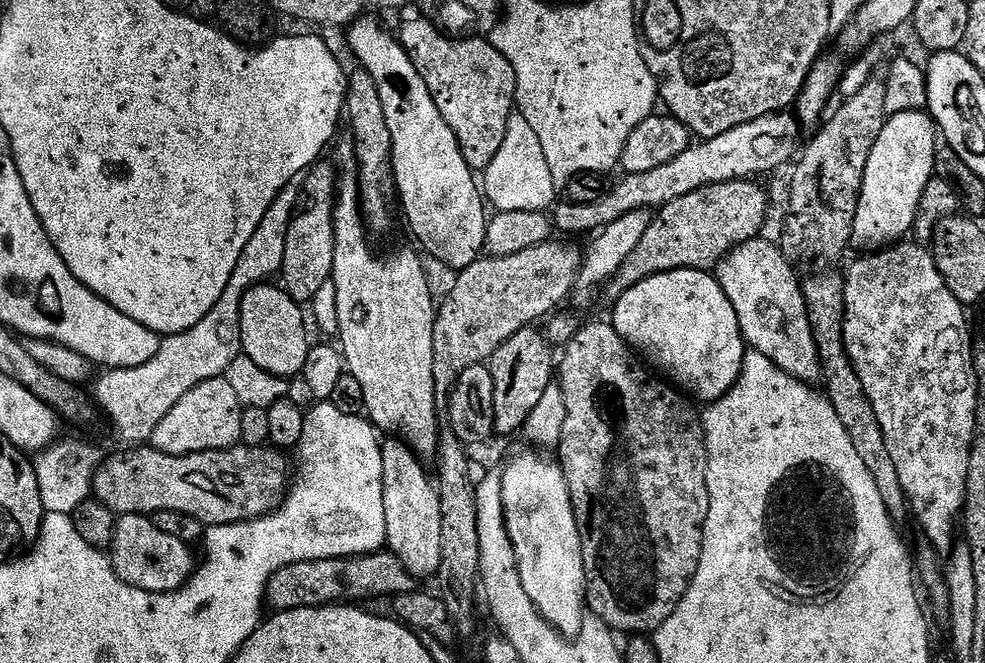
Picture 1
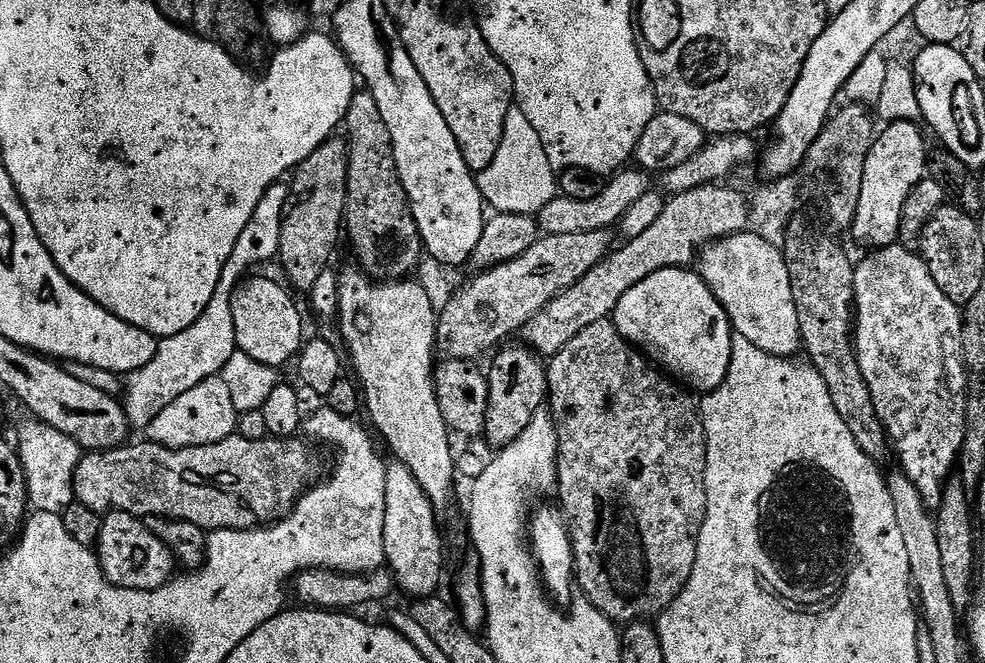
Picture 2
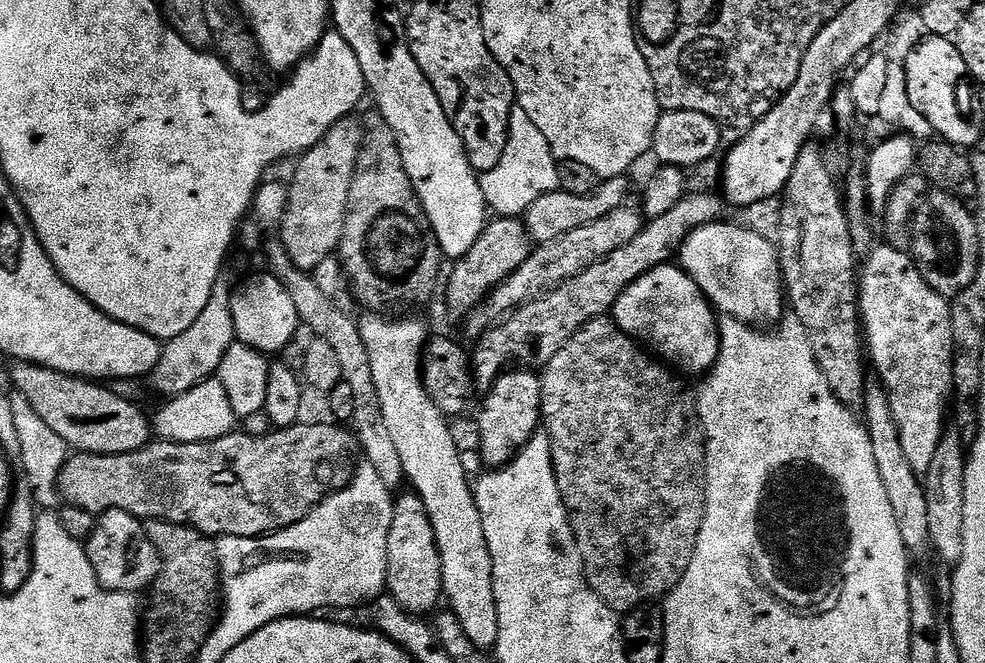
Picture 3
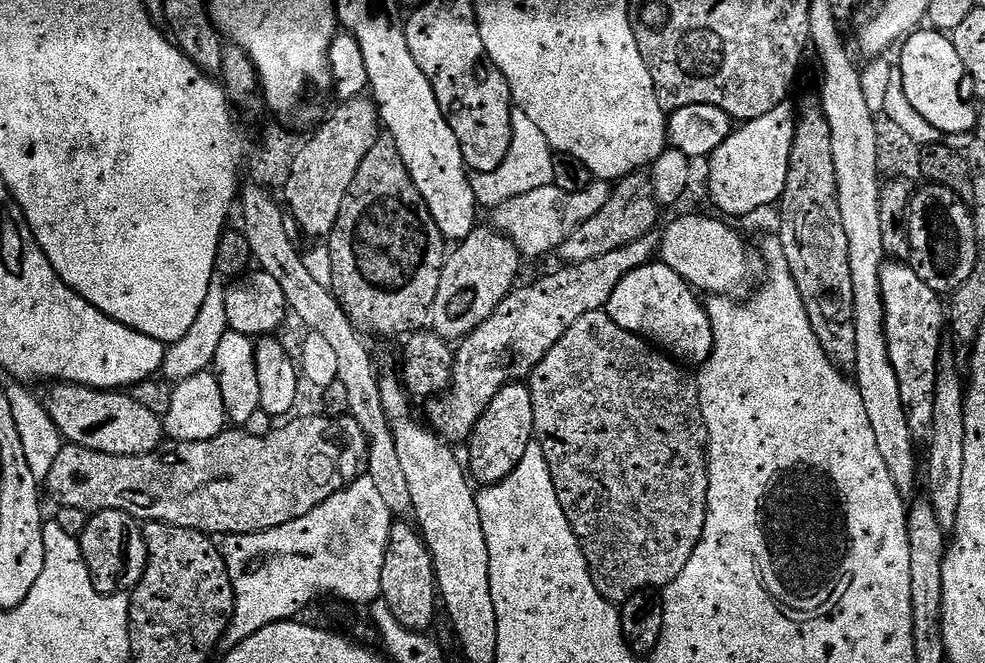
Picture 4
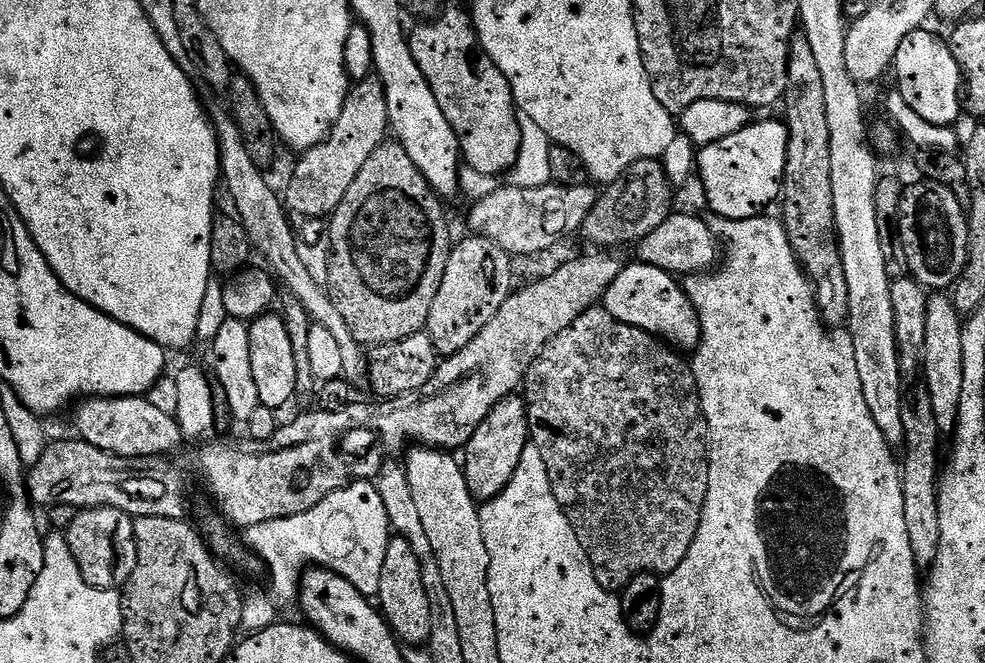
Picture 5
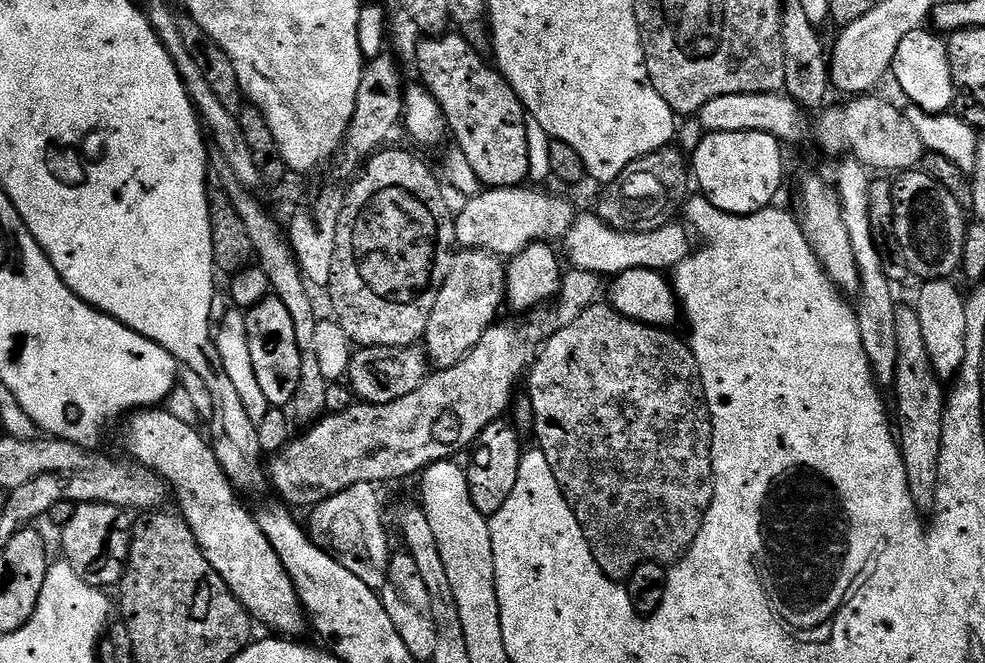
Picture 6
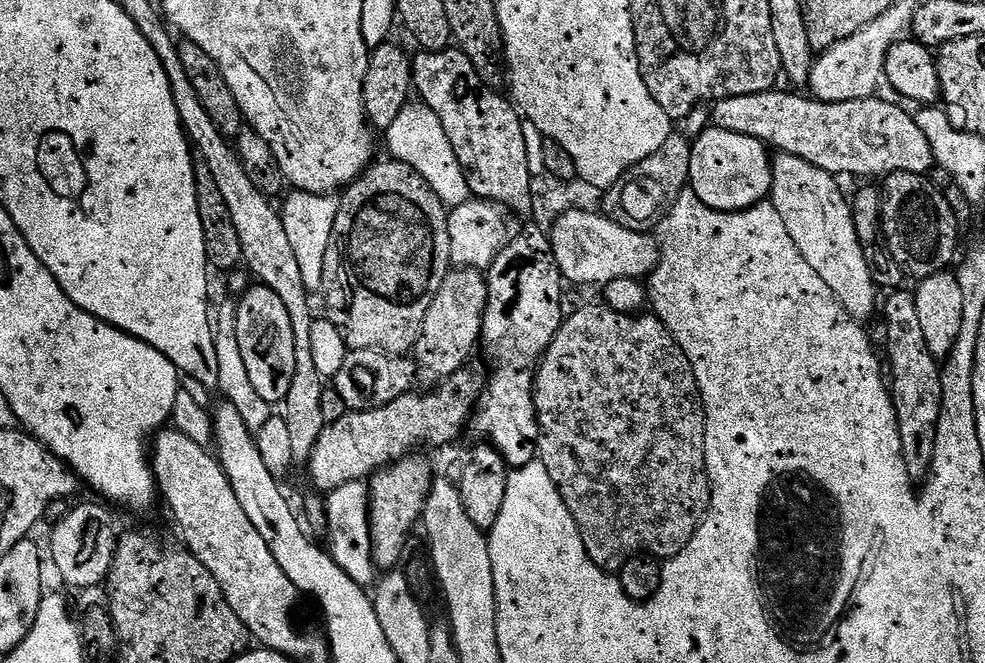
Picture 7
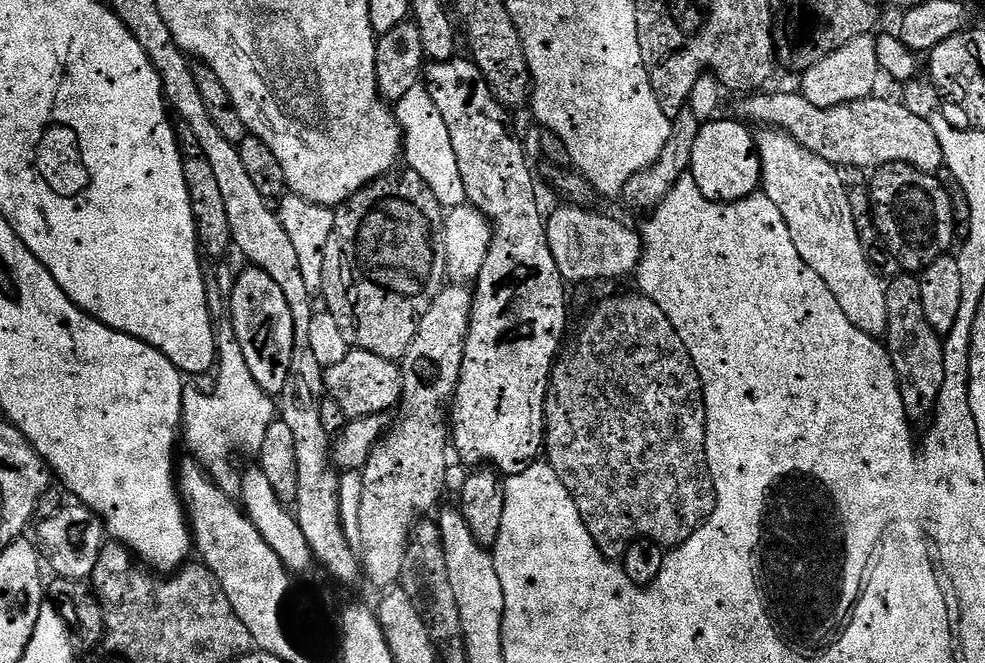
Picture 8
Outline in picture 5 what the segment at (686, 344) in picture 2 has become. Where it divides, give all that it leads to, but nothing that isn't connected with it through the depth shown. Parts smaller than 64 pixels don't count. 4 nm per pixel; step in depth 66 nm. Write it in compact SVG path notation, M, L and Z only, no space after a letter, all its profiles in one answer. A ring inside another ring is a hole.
M633 262L629 268L621 267L618 278L604 292L602 307L618 322L649 332L681 353L695 353L700 346L700 319L684 293L683 283L673 273L658 270L658 266Z

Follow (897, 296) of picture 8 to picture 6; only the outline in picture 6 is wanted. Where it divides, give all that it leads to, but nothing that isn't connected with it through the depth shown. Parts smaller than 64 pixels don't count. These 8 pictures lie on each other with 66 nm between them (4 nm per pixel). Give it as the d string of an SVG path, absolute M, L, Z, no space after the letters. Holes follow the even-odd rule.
M897 307L894 331L898 336L898 362L896 363L896 408L900 411L898 420L898 443L902 462L906 466L906 478L910 498L917 512L928 514L935 509L938 494L938 458L942 450L944 433L944 406L946 391L930 366L926 354L926 342L922 339L922 326L918 322L915 307Z

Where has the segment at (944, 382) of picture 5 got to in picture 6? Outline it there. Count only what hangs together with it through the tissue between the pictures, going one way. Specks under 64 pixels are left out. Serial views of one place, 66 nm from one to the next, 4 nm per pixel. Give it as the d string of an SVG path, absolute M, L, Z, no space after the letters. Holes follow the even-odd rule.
M951 279L925 280L919 285L920 293L916 296L914 307L918 314L918 322L922 326L922 339L926 342L926 354L930 356L930 366L941 382L955 381L960 373L962 362L966 358L966 296L952 285Z

